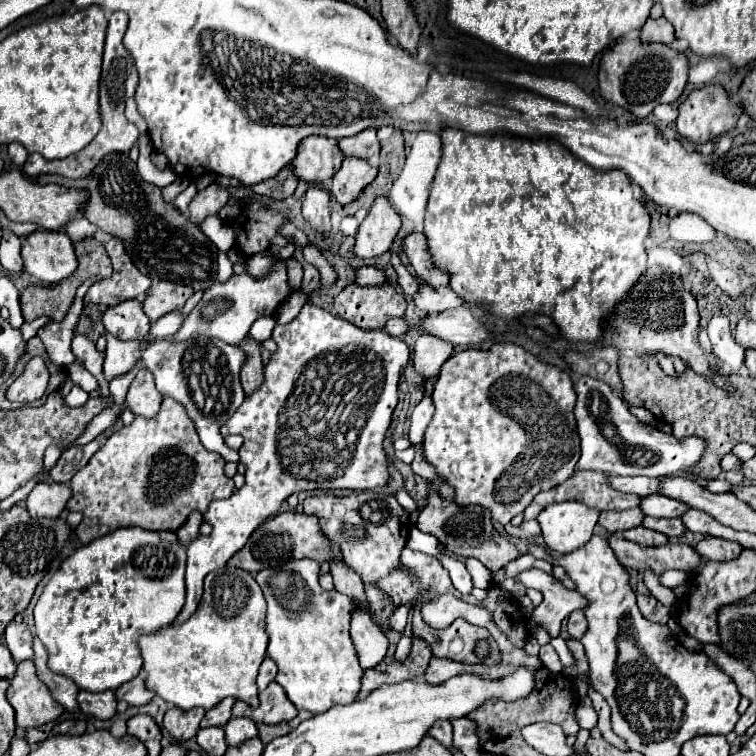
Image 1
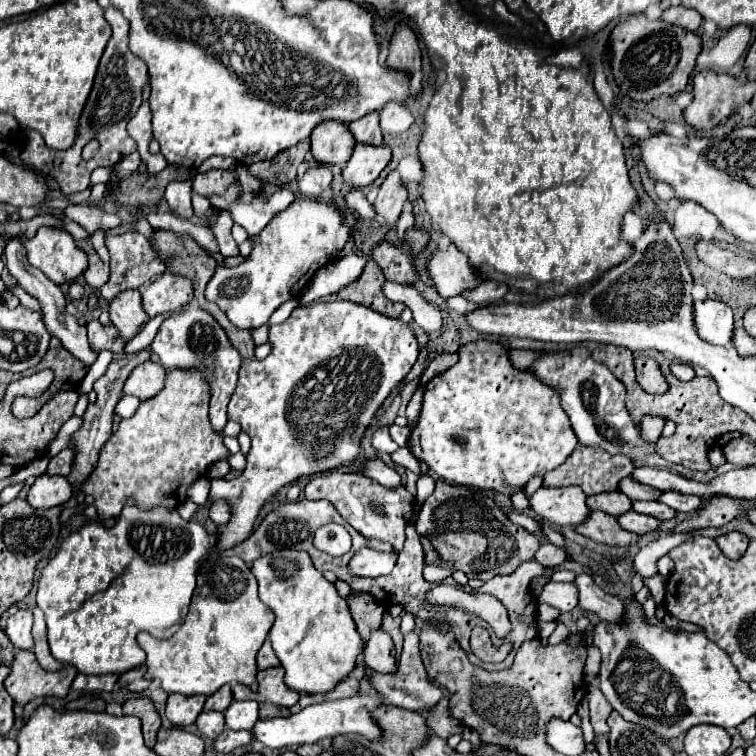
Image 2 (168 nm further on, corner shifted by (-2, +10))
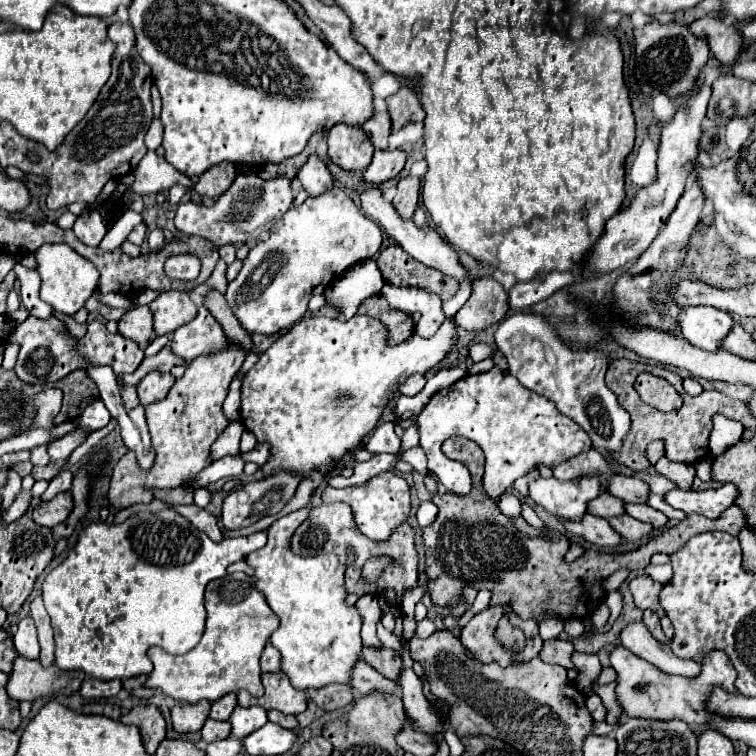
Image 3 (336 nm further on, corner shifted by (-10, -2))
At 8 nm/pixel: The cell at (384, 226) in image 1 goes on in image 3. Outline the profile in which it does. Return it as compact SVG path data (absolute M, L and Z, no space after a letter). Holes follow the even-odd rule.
M407 176L407 178L399 180L397 194L393 198L393 206L395 206L395 210L399 212L399 216L403 220L413 218L413 212L417 208L417 200L419 200L419 188L421 188L419 178Z

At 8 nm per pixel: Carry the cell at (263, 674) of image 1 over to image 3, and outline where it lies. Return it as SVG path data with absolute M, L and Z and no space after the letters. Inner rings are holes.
M267 644L261 656L261 670L263 672L279 672L281 670L281 656L275 646Z

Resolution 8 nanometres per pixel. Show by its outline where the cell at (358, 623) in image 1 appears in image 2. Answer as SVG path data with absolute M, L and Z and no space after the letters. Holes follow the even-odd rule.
M383 630L371 632L371 638L365 644L365 664L371 670L381 672L381 674L395 674L397 672L393 640Z

